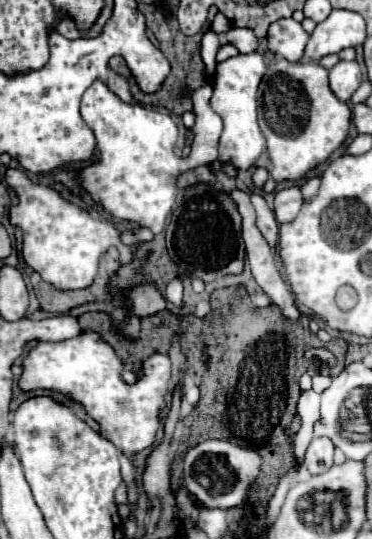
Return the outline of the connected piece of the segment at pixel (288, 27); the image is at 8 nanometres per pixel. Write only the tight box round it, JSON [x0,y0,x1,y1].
[268,18,310,62]

